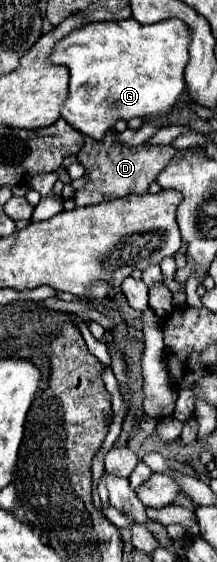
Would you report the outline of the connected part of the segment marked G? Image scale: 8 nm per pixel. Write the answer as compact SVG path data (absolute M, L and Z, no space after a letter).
M134 18L122 22L90 22L76 34L60 40L52 52L56 64L64 64L70 70L70 96L62 106L62 118L78 132L102 140L104 132L112 130L118 120L130 118L154 118L166 116L178 102L186 88L184 68L190 60L188 44L192 42L190 28L182 20L164 20L150 26L136 22Z

